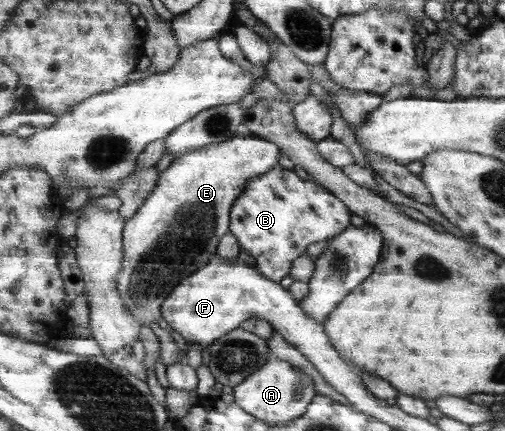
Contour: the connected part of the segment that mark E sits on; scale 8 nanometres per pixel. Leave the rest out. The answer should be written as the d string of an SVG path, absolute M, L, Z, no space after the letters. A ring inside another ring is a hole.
M244 132L229 141L181 155L167 171L160 173L155 191L124 227L124 261L118 275L118 291L125 308L129 308L139 322L157 324L165 300L173 290L185 278L207 266L209 258L218 253L221 238L230 232L234 202L248 180L267 174L279 165L279 152L280 147L271 140Z

